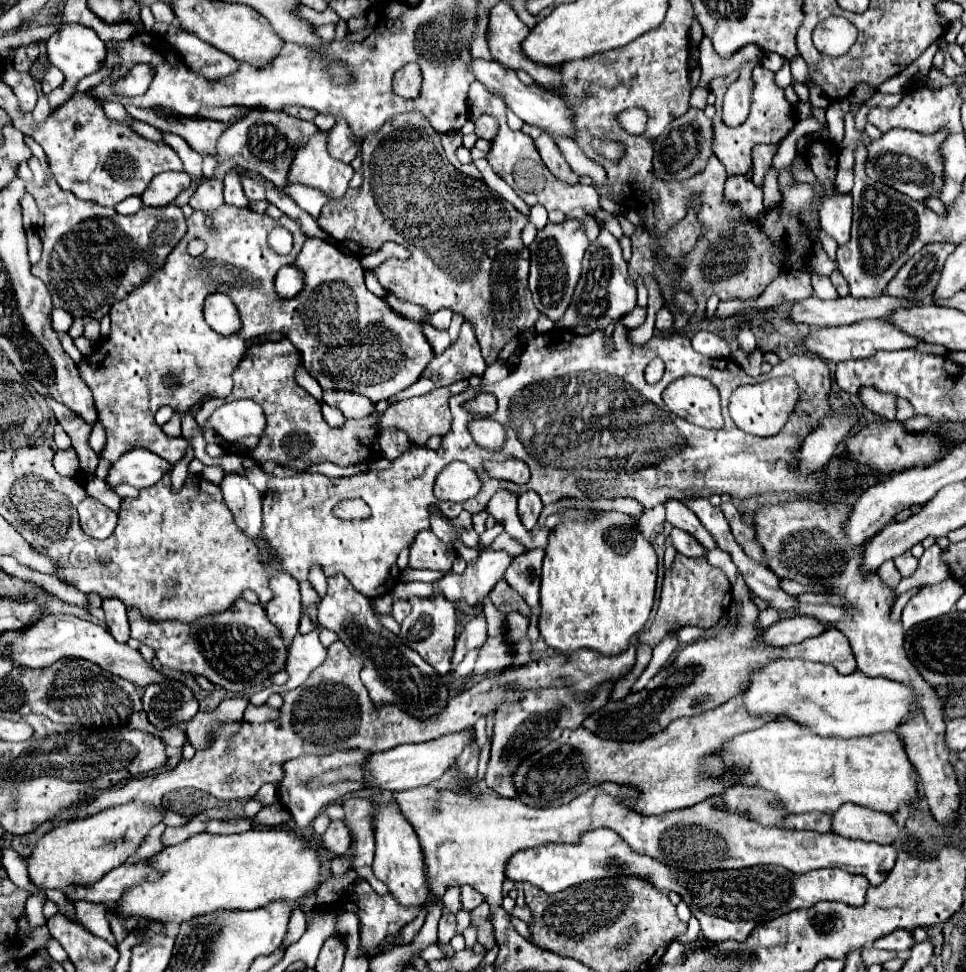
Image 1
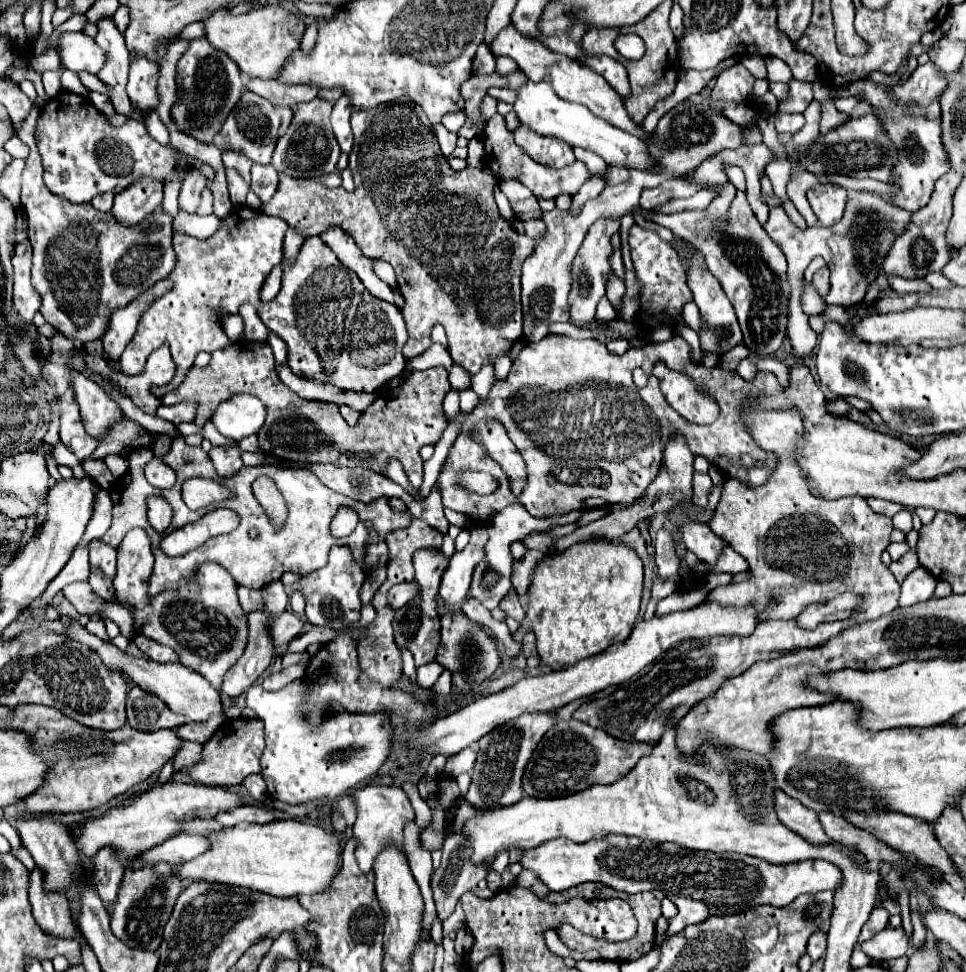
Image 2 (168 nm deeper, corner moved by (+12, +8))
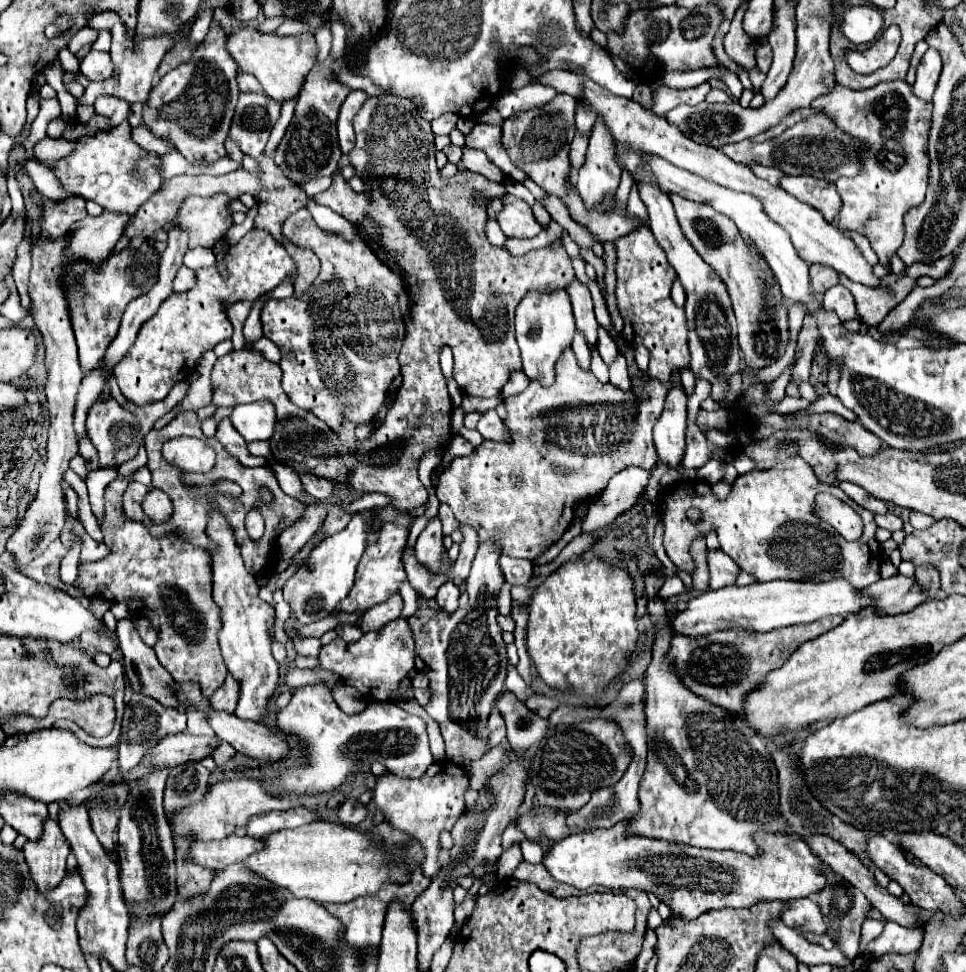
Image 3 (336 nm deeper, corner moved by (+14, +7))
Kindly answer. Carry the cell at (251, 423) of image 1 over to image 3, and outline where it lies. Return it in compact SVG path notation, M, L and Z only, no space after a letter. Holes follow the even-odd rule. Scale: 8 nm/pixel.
M270 400L238 404L234 406L230 420L246 442L270 440L276 426L276 410Z

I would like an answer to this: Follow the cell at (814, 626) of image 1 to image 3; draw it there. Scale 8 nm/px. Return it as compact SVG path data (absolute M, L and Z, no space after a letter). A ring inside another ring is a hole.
M902 574L878 580L870 588L864 588L862 592L872 596L874 608L878 608L880 612L888 612L888 614L910 612L912 608L928 600L924 586L918 580L902 576Z

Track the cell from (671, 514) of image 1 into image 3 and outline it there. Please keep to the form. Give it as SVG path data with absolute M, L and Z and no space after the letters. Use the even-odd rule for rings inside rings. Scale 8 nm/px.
M708 550L708 566L710 566L710 588L712 590L732 586L740 574L740 566L730 556L726 556L722 550Z

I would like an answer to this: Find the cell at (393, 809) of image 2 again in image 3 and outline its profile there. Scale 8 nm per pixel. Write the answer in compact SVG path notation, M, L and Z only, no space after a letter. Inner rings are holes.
M444 760L432 764L424 776L420 778L398 778L394 774L384 774L378 778L374 788L374 804L376 808L390 820L390 824L398 830L412 834L420 840L426 860L422 864L426 876L434 876L440 870L438 852L440 852L440 832L452 830L456 820L464 812L464 792L470 788L468 770L458 764Z

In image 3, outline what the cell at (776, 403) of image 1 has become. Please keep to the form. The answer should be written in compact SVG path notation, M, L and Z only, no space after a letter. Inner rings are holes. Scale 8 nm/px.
M790 444L788 448L780 448L778 452L778 466L770 468L770 470L752 470L744 476L738 476L732 492L726 500L718 500L712 494L712 486L708 482L700 482L698 478L694 480L678 480L674 486L666 488L660 500L660 508L662 508L662 524L664 524L664 550L668 554L668 558L674 562L674 566L678 570L684 572L694 572L694 560L690 558L690 542L706 536L708 532L716 532L718 540L720 540L720 548L724 554L728 554L736 564L740 564L740 568L752 576L756 576L760 582L764 580L832 580L834 576L842 576L846 580L850 580L850 584L854 586L870 586L880 578L880 544L874 538L876 532L876 522L872 512L864 510L862 506L858 506L854 502L854 510L860 512L862 520L864 520L864 534L860 540L856 542L846 542L842 536L838 536L834 532L834 528L830 528L826 522L822 522L820 518L814 516L812 512L812 504L814 504L814 496L818 492L828 492L828 494L838 494L844 502L850 502L850 498L846 498L846 494L836 488L836 486L828 486L824 482L820 482L814 474L814 470L796 456L798 446ZM688 508L700 508L704 512L704 516L708 516L708 522L704 524L692 524L686 516Z

